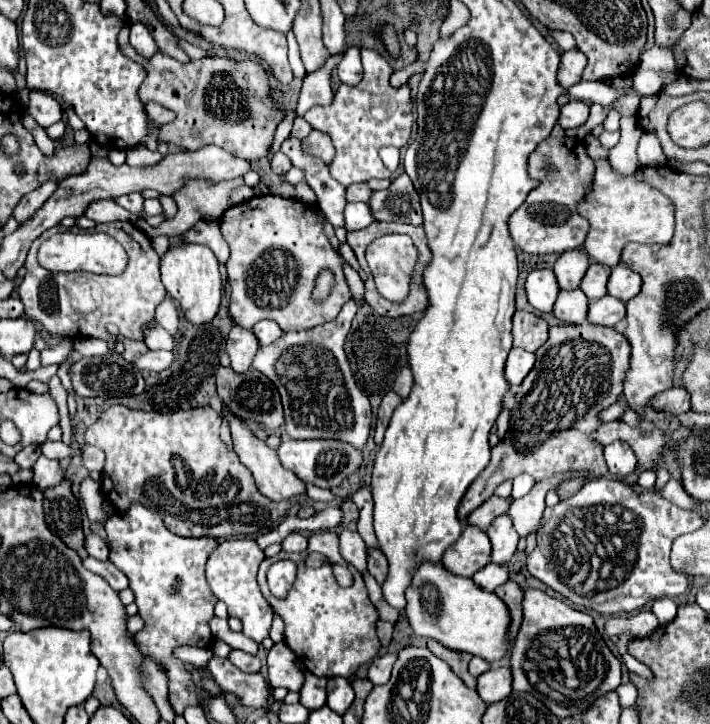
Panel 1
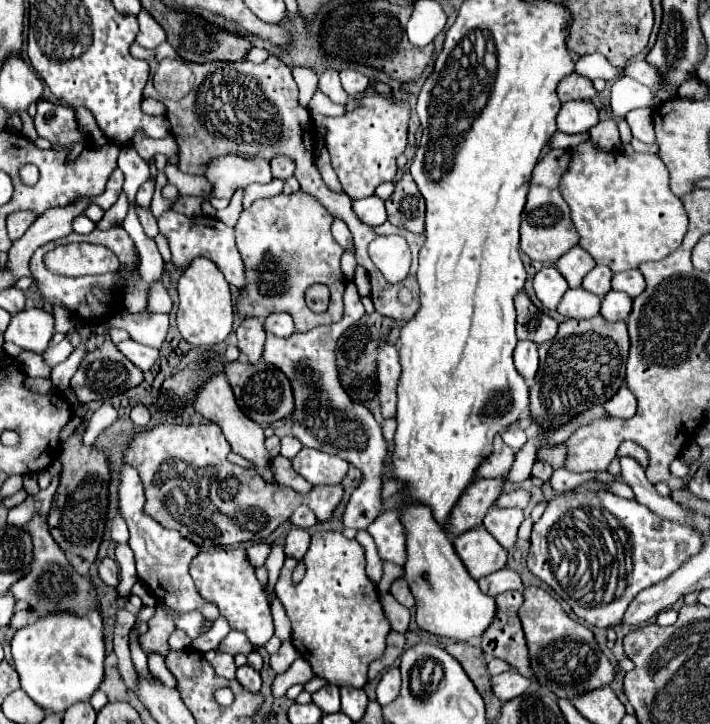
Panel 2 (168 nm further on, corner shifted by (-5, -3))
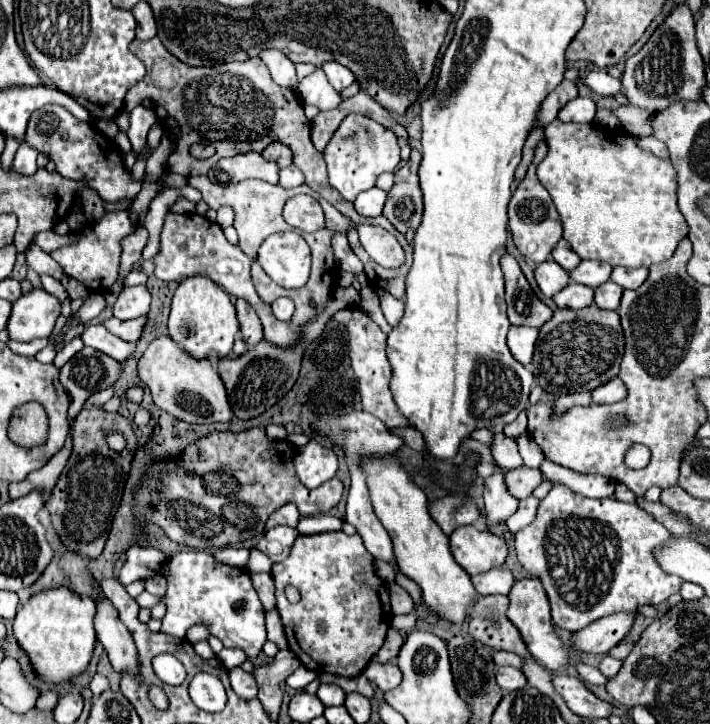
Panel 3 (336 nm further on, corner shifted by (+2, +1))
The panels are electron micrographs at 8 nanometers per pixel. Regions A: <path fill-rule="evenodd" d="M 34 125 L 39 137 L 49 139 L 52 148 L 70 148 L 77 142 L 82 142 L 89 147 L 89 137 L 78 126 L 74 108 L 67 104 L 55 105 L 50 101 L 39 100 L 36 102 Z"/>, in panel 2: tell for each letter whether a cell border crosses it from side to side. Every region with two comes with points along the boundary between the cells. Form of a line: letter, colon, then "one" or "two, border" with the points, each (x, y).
A: one

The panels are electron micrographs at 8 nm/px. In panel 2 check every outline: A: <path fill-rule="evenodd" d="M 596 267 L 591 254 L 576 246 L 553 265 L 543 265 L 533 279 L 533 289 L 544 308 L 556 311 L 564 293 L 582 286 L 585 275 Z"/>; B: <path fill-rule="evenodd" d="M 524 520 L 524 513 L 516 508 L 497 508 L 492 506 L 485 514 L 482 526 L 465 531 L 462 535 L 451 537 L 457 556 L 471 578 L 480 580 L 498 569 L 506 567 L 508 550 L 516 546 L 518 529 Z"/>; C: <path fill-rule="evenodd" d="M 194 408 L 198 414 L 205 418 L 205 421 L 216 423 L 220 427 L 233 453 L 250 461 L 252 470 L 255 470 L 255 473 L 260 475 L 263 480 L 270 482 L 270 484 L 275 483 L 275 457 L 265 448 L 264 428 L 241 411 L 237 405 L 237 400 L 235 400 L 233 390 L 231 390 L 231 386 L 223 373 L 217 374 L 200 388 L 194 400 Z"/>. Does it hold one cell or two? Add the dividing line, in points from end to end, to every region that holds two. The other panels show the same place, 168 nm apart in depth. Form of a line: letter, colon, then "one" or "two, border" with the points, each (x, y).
A: two, border (553, 265), (562, 276), (570, 287)
B: two, border (483, 525), (494, 538), (507, 550)
C: one

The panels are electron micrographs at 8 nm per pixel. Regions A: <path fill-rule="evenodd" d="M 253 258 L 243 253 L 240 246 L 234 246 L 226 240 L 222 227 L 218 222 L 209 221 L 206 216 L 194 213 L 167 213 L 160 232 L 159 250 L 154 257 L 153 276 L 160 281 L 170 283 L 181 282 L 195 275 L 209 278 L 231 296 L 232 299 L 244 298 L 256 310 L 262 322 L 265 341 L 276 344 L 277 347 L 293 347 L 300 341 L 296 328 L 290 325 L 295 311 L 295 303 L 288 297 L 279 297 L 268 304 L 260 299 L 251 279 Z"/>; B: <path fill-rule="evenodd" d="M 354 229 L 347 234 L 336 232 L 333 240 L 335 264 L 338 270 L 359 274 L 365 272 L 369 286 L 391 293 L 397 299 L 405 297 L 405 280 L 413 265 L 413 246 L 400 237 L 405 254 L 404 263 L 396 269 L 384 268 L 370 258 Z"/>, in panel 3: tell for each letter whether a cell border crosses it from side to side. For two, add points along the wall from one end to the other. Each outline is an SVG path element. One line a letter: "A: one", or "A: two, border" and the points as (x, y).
A: two, border (271, 304), (272, 313), (278, 319), (289, 323)
B: two, border (347, 234), (348, 244), (361, 261), (364, 271)

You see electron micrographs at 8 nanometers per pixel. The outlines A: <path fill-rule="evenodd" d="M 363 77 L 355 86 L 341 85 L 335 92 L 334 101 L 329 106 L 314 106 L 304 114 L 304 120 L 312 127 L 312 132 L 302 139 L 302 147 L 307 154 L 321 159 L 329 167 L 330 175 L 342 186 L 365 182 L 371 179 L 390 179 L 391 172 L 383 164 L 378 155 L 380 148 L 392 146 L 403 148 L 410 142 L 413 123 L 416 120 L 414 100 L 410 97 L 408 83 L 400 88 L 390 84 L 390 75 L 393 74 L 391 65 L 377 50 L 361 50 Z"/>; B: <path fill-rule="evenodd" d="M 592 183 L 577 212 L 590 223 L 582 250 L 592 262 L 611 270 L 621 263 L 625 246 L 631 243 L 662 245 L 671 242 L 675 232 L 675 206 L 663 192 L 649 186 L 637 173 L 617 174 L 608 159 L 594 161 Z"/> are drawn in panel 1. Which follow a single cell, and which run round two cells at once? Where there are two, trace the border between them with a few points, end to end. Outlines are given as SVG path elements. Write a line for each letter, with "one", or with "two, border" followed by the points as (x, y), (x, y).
A: two, border (313, 129), (323, 131), (333, 146), (333, 158), (328, 165)
B: one

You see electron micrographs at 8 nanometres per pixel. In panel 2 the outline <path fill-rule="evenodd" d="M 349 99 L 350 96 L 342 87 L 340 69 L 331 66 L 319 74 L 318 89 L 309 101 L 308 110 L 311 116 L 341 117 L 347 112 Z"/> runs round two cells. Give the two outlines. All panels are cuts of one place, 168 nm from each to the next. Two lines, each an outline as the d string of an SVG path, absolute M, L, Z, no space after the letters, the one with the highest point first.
M329 67L319 74L318 88L323 91L333 103L346 105L350 96L343 90L340 69L335 67Z
M319 88L309 101L308 110L311 116L321 114L329 117L341 117L347 112L346 105L333 103Z

